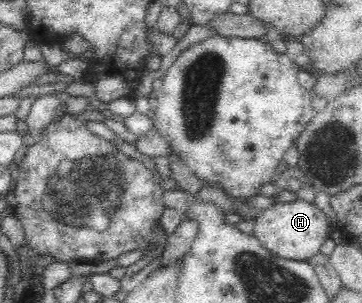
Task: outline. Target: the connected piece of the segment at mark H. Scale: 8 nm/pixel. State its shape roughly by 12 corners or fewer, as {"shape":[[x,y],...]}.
{"shape":[[298,198],[254,218],[281,258],[307,261],[330,236],[325,213]]}

